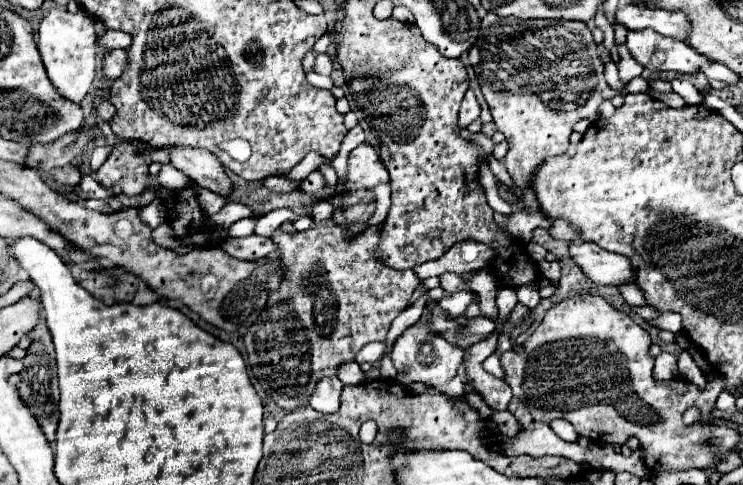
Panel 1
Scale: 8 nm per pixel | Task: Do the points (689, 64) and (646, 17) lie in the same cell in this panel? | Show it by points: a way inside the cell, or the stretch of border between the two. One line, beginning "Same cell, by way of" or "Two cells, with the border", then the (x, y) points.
Two cells, with the border (628, 31), (645, 31), (646, 29), (653, 29), (655, 32), (659, 32), (659, 34), (662, 34), (663, 36), (688, 41)

